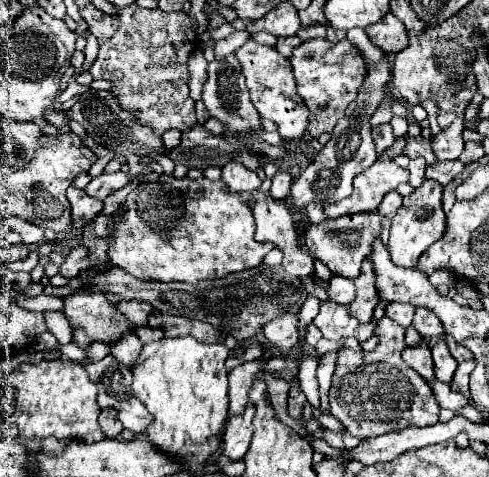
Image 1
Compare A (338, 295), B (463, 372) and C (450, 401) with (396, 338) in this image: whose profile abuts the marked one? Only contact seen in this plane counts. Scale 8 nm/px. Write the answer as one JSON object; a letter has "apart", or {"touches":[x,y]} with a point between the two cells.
{"A":"apart","B":"apart","C":{"touches":[434,396]}}

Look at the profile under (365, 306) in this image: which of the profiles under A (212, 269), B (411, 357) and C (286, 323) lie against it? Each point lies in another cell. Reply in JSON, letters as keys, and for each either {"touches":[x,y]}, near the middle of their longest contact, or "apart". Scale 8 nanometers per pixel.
{"A":"apart","B":"apart","C":"apart"}

